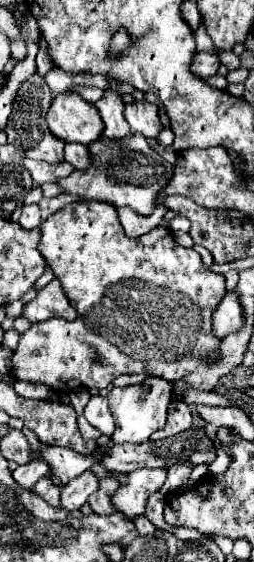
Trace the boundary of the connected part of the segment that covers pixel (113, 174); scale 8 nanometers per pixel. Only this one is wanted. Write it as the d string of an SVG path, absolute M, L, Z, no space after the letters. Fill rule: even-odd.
M131 134L123 140L97 140L89 146L89 152L93 160L93 166L89 170L75 170L71 176L57 180L57 184L65 192L77 194L87 200L129 206L141 216L153 214L157 196L161 194L161 190L165 190L165 184L169 184L169 178L173 176L173 166L147 144L145 136Z

